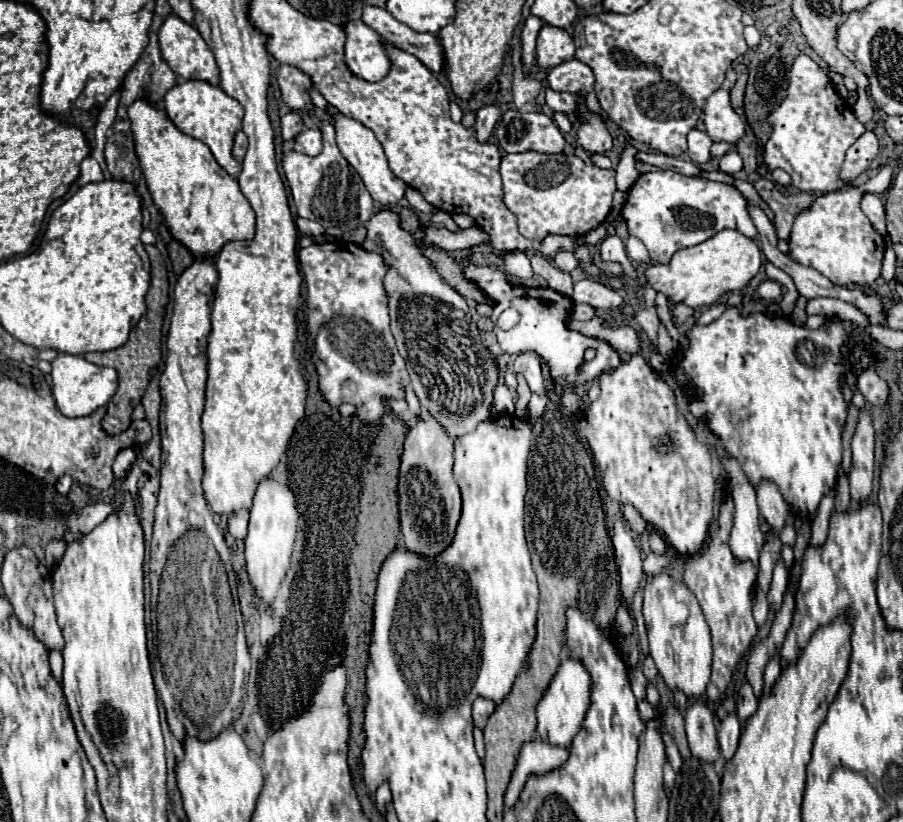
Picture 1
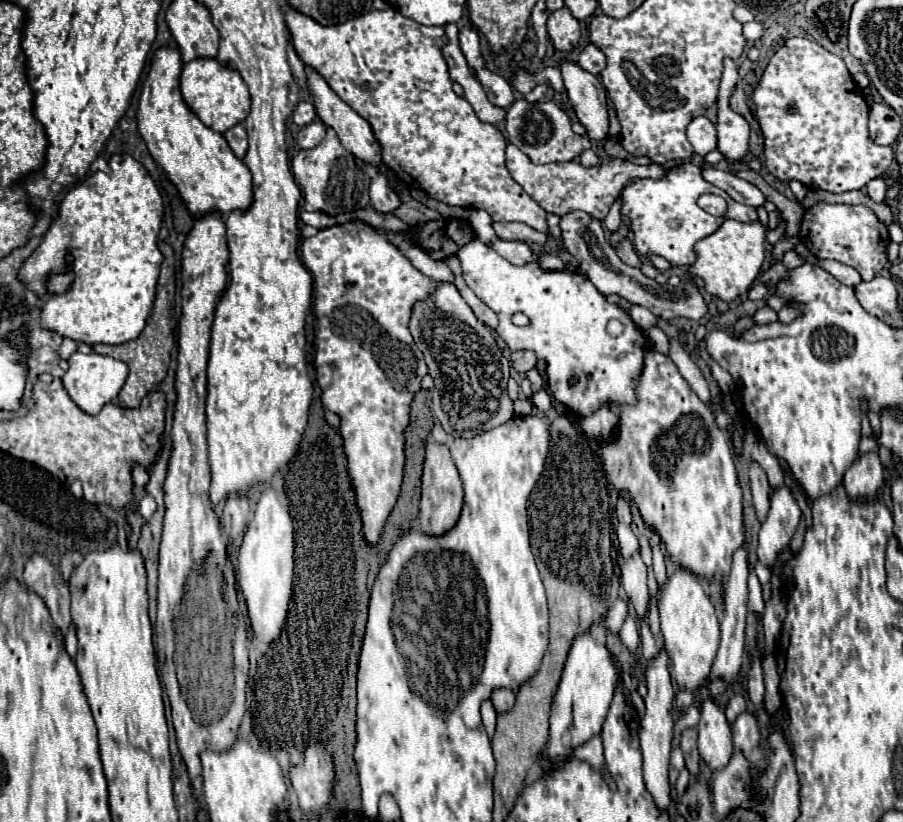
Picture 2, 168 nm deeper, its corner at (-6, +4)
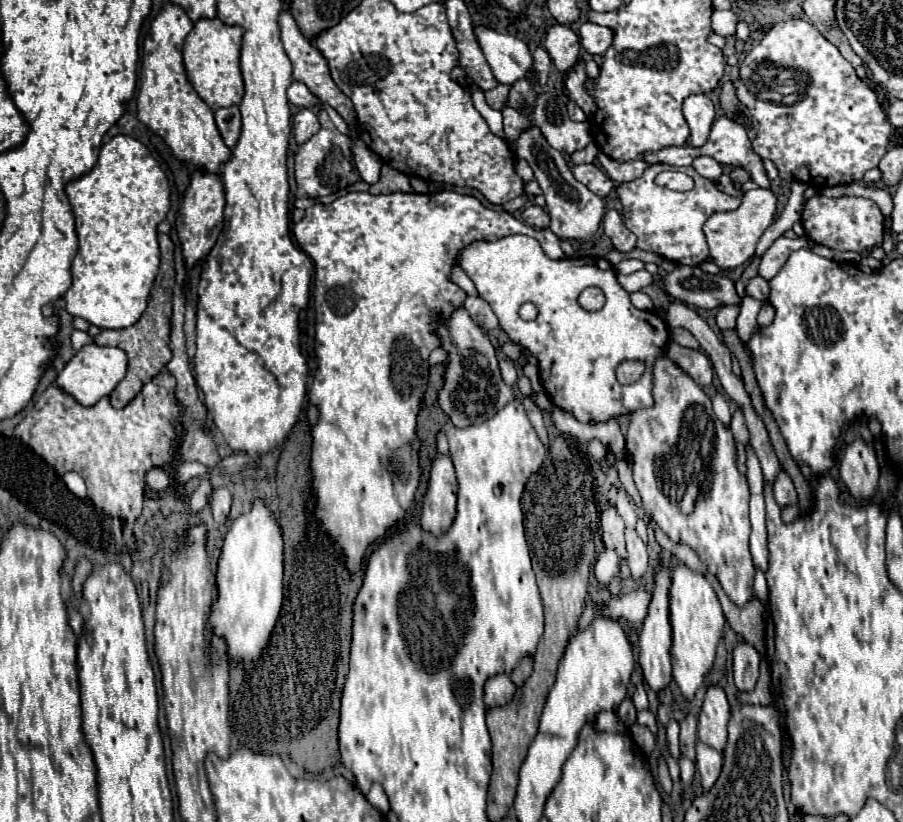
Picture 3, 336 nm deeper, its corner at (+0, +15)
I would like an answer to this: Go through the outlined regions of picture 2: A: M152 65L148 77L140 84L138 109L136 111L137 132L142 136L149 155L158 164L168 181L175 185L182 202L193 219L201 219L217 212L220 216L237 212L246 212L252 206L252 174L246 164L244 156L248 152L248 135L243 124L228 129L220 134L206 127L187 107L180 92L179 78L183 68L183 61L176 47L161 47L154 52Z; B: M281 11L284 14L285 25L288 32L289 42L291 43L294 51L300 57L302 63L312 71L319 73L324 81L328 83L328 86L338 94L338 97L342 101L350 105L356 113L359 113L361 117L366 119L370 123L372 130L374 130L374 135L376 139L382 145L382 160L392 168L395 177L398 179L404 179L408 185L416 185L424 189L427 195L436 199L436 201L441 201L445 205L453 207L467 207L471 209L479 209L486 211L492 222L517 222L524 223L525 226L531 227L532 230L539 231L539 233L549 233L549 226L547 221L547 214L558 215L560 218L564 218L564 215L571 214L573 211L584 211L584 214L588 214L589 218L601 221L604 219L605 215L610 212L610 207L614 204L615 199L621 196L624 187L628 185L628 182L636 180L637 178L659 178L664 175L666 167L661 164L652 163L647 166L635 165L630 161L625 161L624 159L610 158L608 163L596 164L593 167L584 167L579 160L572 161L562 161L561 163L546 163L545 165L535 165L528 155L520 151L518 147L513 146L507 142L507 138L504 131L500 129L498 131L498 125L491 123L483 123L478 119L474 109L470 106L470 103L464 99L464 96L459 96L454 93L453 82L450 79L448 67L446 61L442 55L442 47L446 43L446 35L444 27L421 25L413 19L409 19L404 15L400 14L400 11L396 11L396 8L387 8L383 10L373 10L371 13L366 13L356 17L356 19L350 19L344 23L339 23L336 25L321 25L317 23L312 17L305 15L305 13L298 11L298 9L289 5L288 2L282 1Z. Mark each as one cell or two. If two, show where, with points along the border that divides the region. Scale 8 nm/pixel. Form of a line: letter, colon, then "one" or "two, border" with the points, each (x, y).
A: two, border (223, 134), (229, 148), (242, 160)
B: two, border (508, 143), (505, 148), (504, 162), (509, 175), (546, 214)

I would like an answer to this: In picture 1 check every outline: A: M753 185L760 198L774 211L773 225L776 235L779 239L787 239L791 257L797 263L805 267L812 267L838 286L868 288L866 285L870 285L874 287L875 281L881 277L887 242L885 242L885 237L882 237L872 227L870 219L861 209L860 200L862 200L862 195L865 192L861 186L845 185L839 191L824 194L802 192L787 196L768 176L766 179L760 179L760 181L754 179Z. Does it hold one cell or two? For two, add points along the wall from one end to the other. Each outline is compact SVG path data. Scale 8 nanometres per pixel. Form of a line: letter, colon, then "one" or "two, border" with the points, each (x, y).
A: two, border (815, 194), (811, 203), (794, 218), (788, 238)

